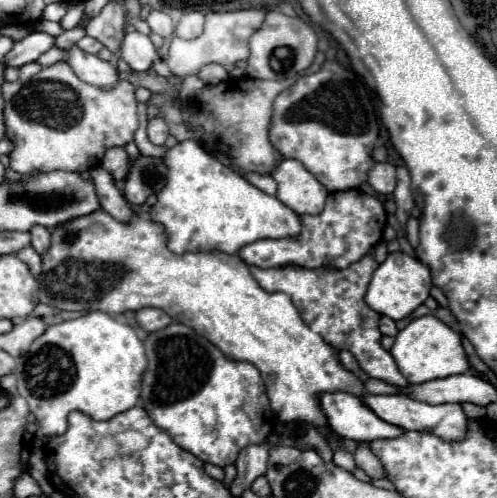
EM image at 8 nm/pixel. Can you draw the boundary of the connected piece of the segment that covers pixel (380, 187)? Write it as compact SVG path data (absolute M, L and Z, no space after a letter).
M376 163L368 171L368 183L374 191L382 195L392 193L392 189L396 187L396 167L390 163Z

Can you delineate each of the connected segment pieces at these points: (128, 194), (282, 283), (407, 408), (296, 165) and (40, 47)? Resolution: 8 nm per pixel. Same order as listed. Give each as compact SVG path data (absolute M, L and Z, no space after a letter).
M140 157L132 163L130 175L126 177L124 197L132 205L140 205L146 201L148 195L158 193L164 187L166 169L160 159L154 157Z
M368 255L368 257L362 257L358 263L348 266L344 271L336 271L336 268L331 267L314 270L294 267L294 265L268 267L268 269L252 267L250 271L264 291L288 293L292 297L292 303L300 311L302 319L306 321L306 325L314 333L322 335L322 339L326 343L330 343L334 349L338 349L338 351L348 349L350 353L354 353L362 371L368 377L382 379L400 389L406 389L406 387L410 387L410 383L398 371L392 355L388 351L384 351L380 345L380 339L382 339L378 321L380 315L376 311L372 311L364 301L368 281L372 279L372 273L376 267L378 267L378 263Z
M404 393L400 395L364 395L364 403L384 421L402 427L404 431L428 431L444 441L462 441L468 433L468 417L462 411L459 403L444 403L444 405L430 405L418 399L412 399Z
M284 159L272 173L278 183L278 199L298 215L316 215L324 209L326 187L300 161Z
M28 33L26 37L14 41L14 47L8 51L8 55L4 57L4 65L6 67L22 67L26 63L36 61L44 51L48 51L50 47L54 47L54 37L48 33Z

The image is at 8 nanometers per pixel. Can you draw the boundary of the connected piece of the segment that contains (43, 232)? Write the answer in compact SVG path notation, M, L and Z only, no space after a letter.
M36 225L36 227L30 229L30 235L32 235L32 247L36 249L36 253L44 255L48 251L48 247L50 247L50 231Z

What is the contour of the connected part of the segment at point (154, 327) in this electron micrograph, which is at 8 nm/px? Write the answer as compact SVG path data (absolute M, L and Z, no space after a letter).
M144 307L144 309L138 309L136 311L136 321L138 325L152 333L152 331L160 331L164 329L164 325L170 325L172 319L162 311L162 309L156 309L156 307Z

